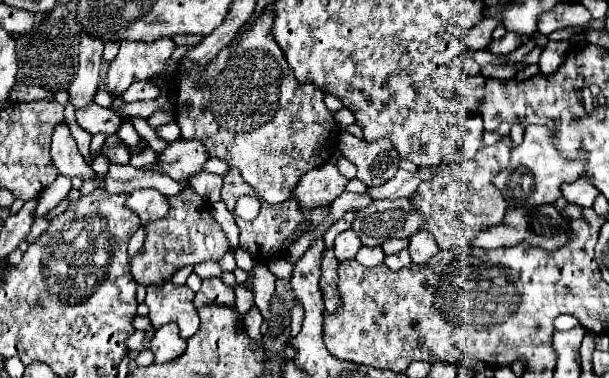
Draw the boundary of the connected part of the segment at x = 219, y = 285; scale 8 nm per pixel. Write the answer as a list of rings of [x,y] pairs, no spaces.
[[[209,277],[209,279],[203,279],[203,285],[195,293],[193,303],[195,303],[195,307],[207,305],[207,303],[235,305],[235,293],[233,293],[233,287],[225,285],[219,277]]]

